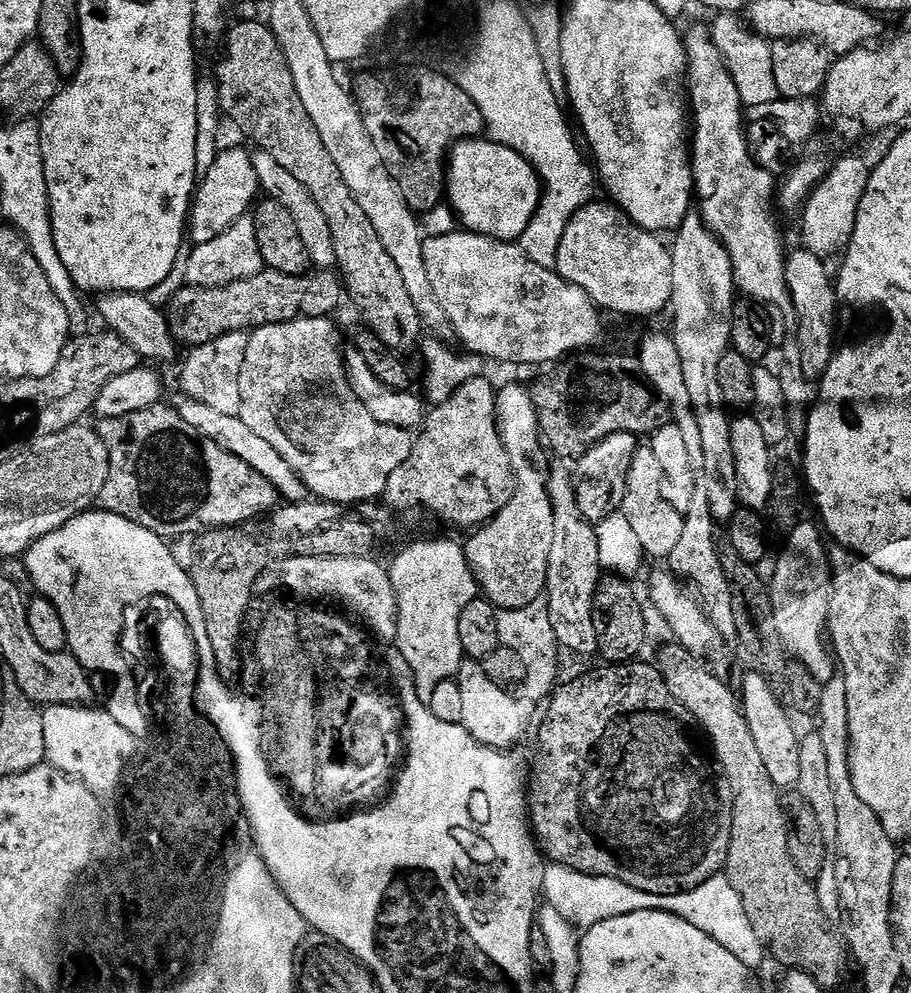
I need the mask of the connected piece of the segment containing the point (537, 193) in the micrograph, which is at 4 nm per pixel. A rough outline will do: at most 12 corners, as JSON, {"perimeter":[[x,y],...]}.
{"perimeter":[[491,138],[452,145],[446,200],[467,231],[519,241],[540,175]]}

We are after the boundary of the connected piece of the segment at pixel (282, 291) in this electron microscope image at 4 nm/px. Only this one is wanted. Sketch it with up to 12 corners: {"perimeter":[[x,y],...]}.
{"perimeter":[[265,270],[166,304],[195,346],[302,318],[331,317],[346,289],[332,270]]}

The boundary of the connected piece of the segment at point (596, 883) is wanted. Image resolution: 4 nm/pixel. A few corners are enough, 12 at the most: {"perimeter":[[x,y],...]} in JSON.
{"perimeter":[[564,864],[543,899],[577,930],[611,915],[672,912],[760,970],[764,943],[721,874],[659,896]]}

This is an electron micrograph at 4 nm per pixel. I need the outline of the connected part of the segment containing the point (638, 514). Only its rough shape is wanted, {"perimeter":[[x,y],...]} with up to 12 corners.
{"perimeter":[[637,447],[622,511],[649,557],[678,546],[685,513],[662,462]]}

